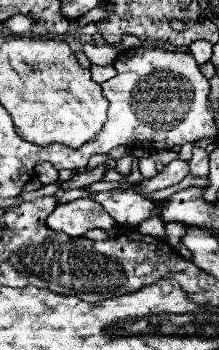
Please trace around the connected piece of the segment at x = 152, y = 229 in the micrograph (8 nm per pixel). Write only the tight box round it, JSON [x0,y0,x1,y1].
[137,216,165,238]

